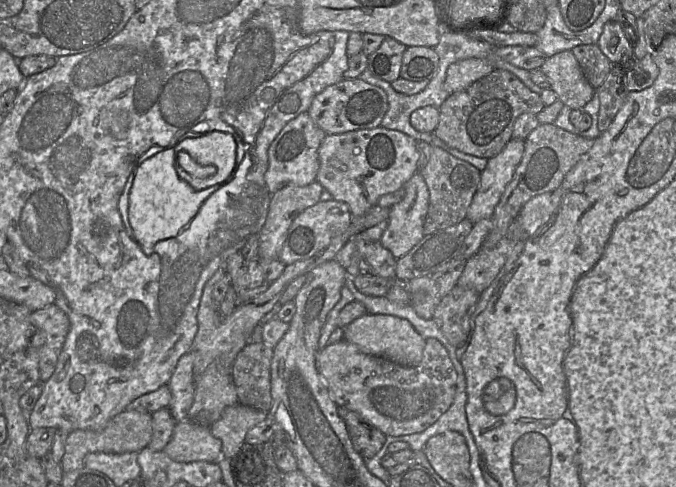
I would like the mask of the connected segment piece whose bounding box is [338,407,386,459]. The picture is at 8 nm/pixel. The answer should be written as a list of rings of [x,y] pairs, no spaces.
[[[338,407],[356,452],[363,459],[374,457],[385,443],[386,435],[356,412]]]

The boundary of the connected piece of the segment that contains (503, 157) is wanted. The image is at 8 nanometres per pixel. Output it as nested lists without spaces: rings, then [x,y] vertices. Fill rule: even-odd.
[[[511,138],[500,153],[487,159],[487,165],[480,174],[480,184],[466,214],[466,218],[473,224],[492,217],[521,161],[524,143],[522,139]]]

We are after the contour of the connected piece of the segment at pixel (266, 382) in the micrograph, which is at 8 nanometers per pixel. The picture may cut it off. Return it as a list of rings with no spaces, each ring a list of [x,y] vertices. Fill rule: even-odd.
[[[264,342],[248,343],[231,369],[240,404],[268,412],[272,407],[271,362],[273,348]]]

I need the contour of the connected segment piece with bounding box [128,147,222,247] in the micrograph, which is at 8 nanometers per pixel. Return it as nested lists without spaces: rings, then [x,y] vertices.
[[[169,147],[145,160],[137,169],[129,193],[128,217],[133,238],[141,246],[153,246],[157,242],[173,238],[180,234],[193,220],[202,204],[222,185],[213,185],[203,190],[196,190],[179,178],[176,168],[176,153]]]

